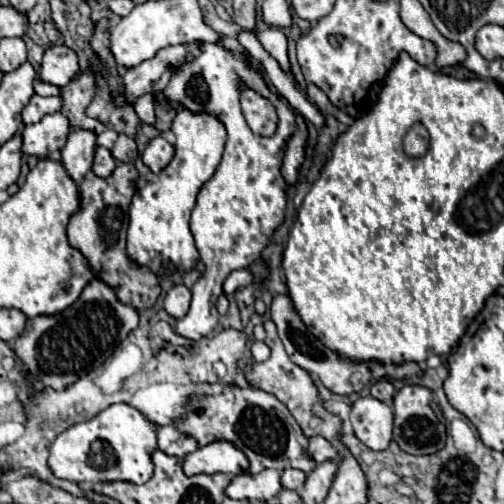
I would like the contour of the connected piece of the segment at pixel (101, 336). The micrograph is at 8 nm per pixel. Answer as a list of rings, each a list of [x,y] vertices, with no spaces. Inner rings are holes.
[[[100,279],[88,283],[80,299],[52,317],[34,317],[26,321],[24,333],[14,341],[14,353],[22,363],[22,371],[30,381],[30,393],[42,393],[46,387],[62,391],[74,385],[80,377],[102,365],[112,349],[126,339],[126,335],[138,327],[138,313],[122,305],[114,289],[110,289]]]

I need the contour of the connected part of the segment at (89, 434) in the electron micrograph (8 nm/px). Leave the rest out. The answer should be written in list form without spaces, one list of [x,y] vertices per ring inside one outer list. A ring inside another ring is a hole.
[[[116,403],[100,411],[96,417],[76,423],[62,431],[50,447],[48,467],[56,477],[74,483],[90,481],[128,481],[142,485],[154,473],[150,455],[158,449],[156,427],[136,407]]]

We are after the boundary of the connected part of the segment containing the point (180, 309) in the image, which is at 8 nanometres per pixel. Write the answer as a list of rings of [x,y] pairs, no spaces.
[[[174,285],[164,299],[164,309],[174,319],[182,319],[190,309],[190,289],[186,289],[184,285]]]

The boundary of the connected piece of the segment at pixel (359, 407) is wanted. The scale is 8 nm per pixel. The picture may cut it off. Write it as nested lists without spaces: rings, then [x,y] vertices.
[[[360,397],[352,403],[350,423],[354,427],[354,435],[374,451],[382,451],[390,445],[392,421],[392,407],[374,397]]]

